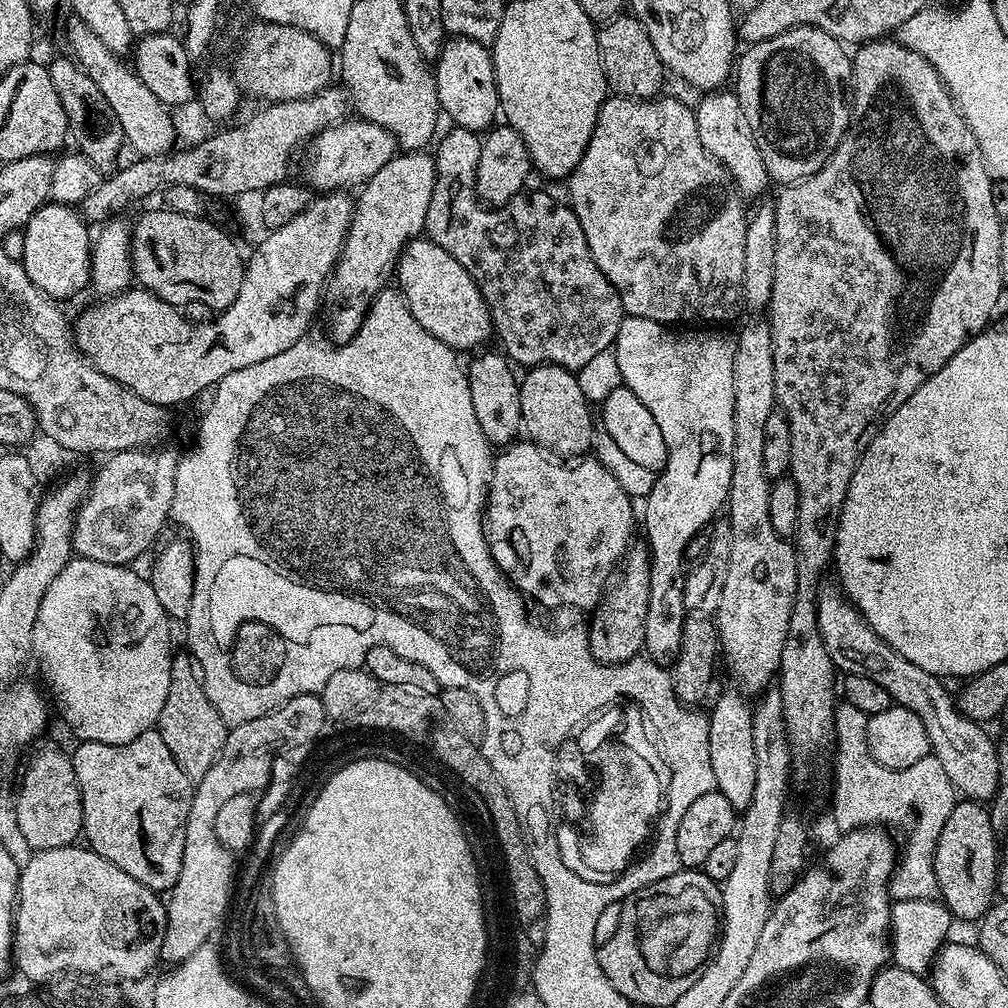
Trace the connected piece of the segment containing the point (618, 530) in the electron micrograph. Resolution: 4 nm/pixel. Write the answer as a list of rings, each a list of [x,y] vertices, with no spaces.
[[[524,438],[501,447],[495,453],[492,462],[492,474],[488,481],[486,503],[482,513],[484,540],[488,544],[488,553],[492,555],[492,561],[500,569],[500,575],[529,601],[531,601],[530,599],[537,600],[544,608],[592,608],[594,606],[596,608],[604,600],[606,589],[609,587],[614,573],[621,567],[622,561],[633,547],[632,531],[635,528],[637,531],[638,528],[638,512],[637,509],[636,512],[632,509],[634,507],[632,497],[626,494],[626,490],[622,490],[622,486],[618,486],[618,478],[614,478],[614,474],[610,474],[610,470],[606,470],[606,466],[602,466],[594,458],[580,458],[575,462],[561,462],[559,459],[556,461],[551,460],[551,458],[556,459],[539,444],[529,442]]]

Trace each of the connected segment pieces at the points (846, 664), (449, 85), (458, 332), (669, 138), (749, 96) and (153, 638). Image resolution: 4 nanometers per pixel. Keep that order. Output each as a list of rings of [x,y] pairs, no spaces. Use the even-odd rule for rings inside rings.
[[[839,587],[819,589],[816,598],[816,617],[818,618],[818,634],[826,646],[826,654],[830,654],[833,666],[841,673],[853,676],[862,674],[862,678],[871,678],[873,682],[878,682],[886,694],[900,708],[909,708],[922,718],[926,726],[926,734],[932,743],[931,755],[942,762],[942,770],[946,770],[946,778],[956,787],[957,793],[961,797],[972,802],[988,802],[996,795],[1000,789],[1000,763],[996,753],[994,740],[984,733],[985,729],[976,721],[968,719],[961,711],[958,711],[954,700],[948,697],[948,692],[944,689],[945,681],[934,672],[922,670],[922,666],[914,666],[906,658],[902,658],[897,652],[885,642],[879,634],[864,621],[864,615],[852,605],[852,601],[844,595]]]
[[[464,36],[449,39],[440,51],[440,57],[434,61],[434,71],[440,110],[450,116],[455,127],[480,134],[497,123],[500,99],[494,78],[492,53],[481,41],[467,40]]]
[[[409,240],[404,246],[394,276],[397,281],[400,279],[398,288],[408,303],[410,314],[414,314],[421,326],[446,346],[464,354],[467,348],[479,349],[487,345],[484,343],[488,339],[493,339],[492,319],[474,278],[466,274],[461,264],[450,258],[450,254],[446,254],[446,250],[442,250],[442,246],[433,240]]]
[[[615,94],[609,95],[603,106],[600,107],[598,114],[598,122],[594,126],[594,134],[590,134],[590,142],[586,146],[586,150],[582,154],[582,162],[578,162],[578,166],[572,171],[571,176],[566,180],[569,190],[569,205],[574,215],[578,218],[578,222],[582,226],[582,234],[586,234],[586,242],[590,246],[590,254],[593,262],[598,266],[598,270],[602,270],[602,274],[608,281],[612,283],[612,289],[620,296],[620,301],[624,307],[625,313],[638,318],[646,318],[653,320],[658,324],[665,326],[680,326],[683,320],[732,320],[739,312],[742,312],[744,303],[744,282],[742,270],[746,267],[746,232],[748,230],[749,213],[744,212],[745,201],[742,199],[741,193],[738,191],[735,184],[732,183],[732,176],[724,165],[720,164],[715,158],[706,151],[702,146],[702,138],[698,138],[698,122],[696,121],[696,113],[693,105],[683,104],[680,100],[675,100],[667,94],[661,95],[659,98],[629,98],[626,96],[618,96]]]
[[[791,28],[766,42],[747,45],[739,53],[734,68],[734,91],[742,102],[742,110],[746,110],[746,122],[750,122],[750,130],[754,130],[758,150],[762,150],[762,162],[766,162],[766,170],[775,183],[777,180],[780,186],[798,184],[826,166],[850,123],[846,89],[851,78],[849,49],[817,28]]]
[[[72,558],[50,583],[42,598],[41,608],[38,610],[37,621],[33,626],[32,652],[35,659],[40,659],[40,672],[56,699],[56,708],[60,711],[62,719],[68,723],[68,728],[77,737],[77,741],[93,740],[94,742],[106,742],[107,744],[125,744],[138,734],[149,731],[157,723],[162,714],[162,706],[166,703],[171,686],[171,664],[174,655],[172,648],[172,628],[168,615],[162,610],[158,597],[154,594],[151,583],[144,580],[136,572],[131,572],[131,567],[123,564],[107,564],[106,562],[94,562],[83,558]]]

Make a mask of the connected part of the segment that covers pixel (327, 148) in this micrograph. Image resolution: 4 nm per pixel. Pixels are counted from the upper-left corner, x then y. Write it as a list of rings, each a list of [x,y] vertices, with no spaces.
[[[352,118],[329,126],[318,133],[309,145],[309,185],[318,192],[341,191],[350,186],[363,185],[393,159],[399,151],[399,144],[389,131],[368,120]]]

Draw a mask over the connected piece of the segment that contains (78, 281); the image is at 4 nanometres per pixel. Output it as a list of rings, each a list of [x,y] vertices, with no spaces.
[[[49,202],[44,204],[30,217],[22,231],[24,234],[24,259],[22,261],[25,274],[37,293],[46,295],[55,302],[63,302],[76,296],[85,287],[89,287],[92,268],[93,237],[89,234],[89,225],[83,215],[71,204]]]

